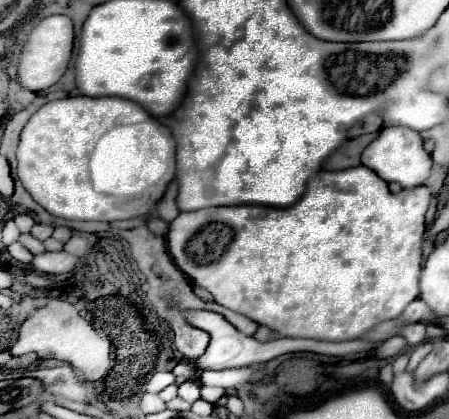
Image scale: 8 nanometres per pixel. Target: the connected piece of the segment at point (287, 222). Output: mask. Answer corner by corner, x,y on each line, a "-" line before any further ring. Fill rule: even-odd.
358,165
344,171
318,171
306,183
306,193
286,209
240,205
208,207
192,213
180,213
168,231
168,251
174,263
194,283
208,289
216,303
240,311
252,321
270,327
280,337
312,337
324,341
356,339
374,325
396,319
404,307
418,297
418,279
422,271
424,213
432,191
426,185
390,193
388,183
372,169
-
220,221
234,231
232,247
218,261
198,265
186,255
186,243
194,231

